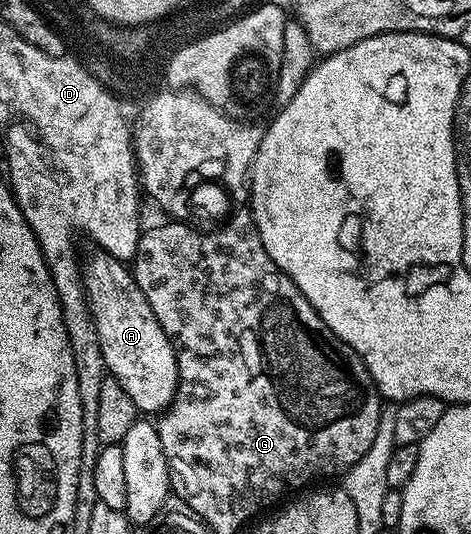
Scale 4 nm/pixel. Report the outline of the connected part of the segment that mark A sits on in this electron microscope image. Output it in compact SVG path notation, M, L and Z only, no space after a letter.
M93 252L89 259L84 259L83 281L106 371L123 384L127 396L135 400L138 412L145 416L160 415L169 409L177 391L177 354L167 332L155 320L147 296L143 296L133 279L132 269L120 258Z

